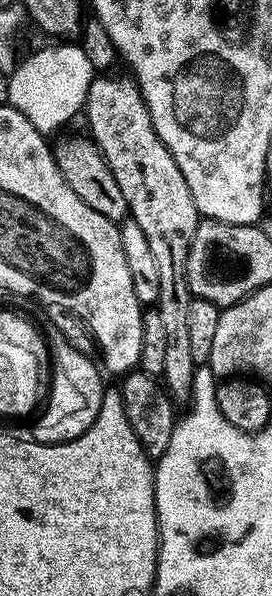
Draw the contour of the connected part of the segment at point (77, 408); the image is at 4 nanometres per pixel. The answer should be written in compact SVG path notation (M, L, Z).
M58 338L50 340L49 343L49 358L53 364L53 370L49 394L42 408L43 416L36 421L35 428L29 431L30 438L36 443L64 443L70 439L76 439L78 435L85 433L85 429L89 429L89 425L93 425L103 400L104 376L96 360L66 338Z

